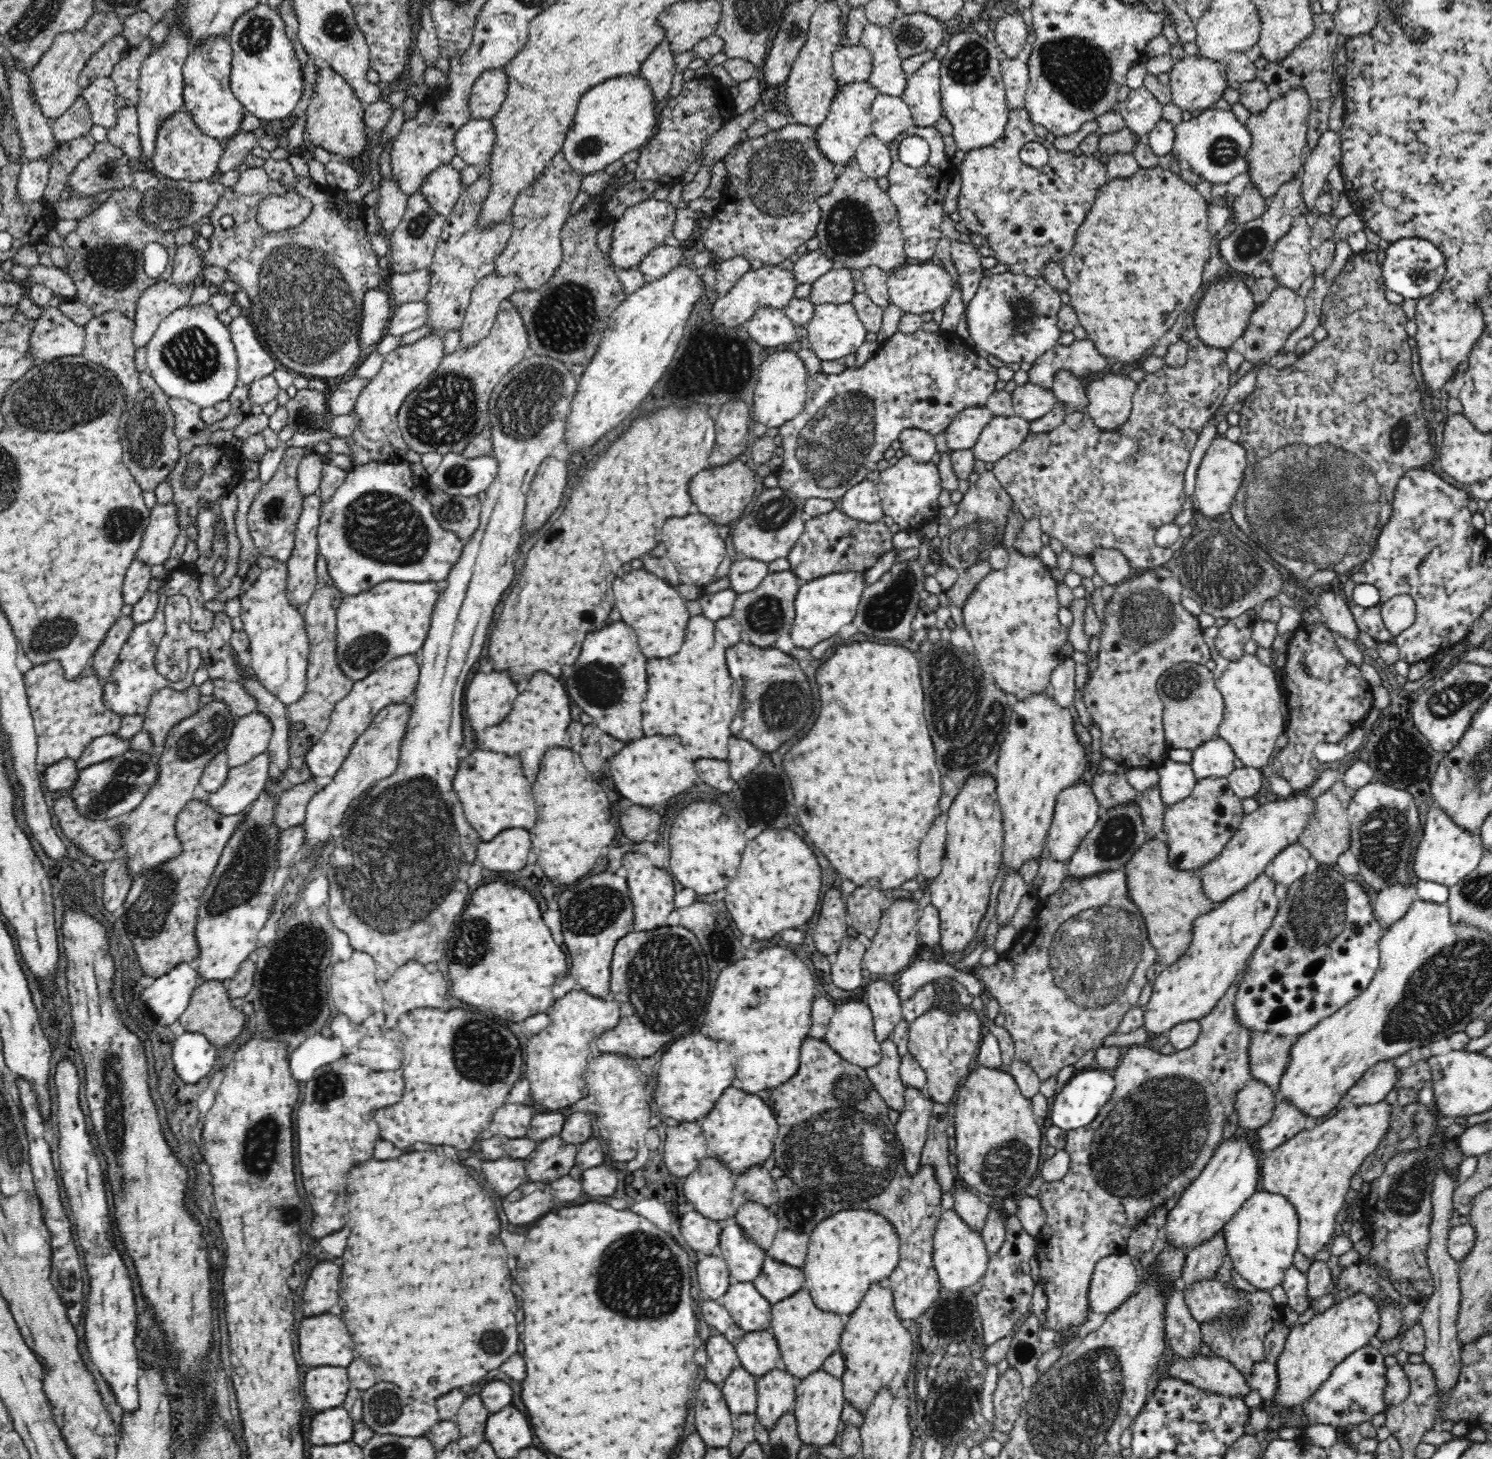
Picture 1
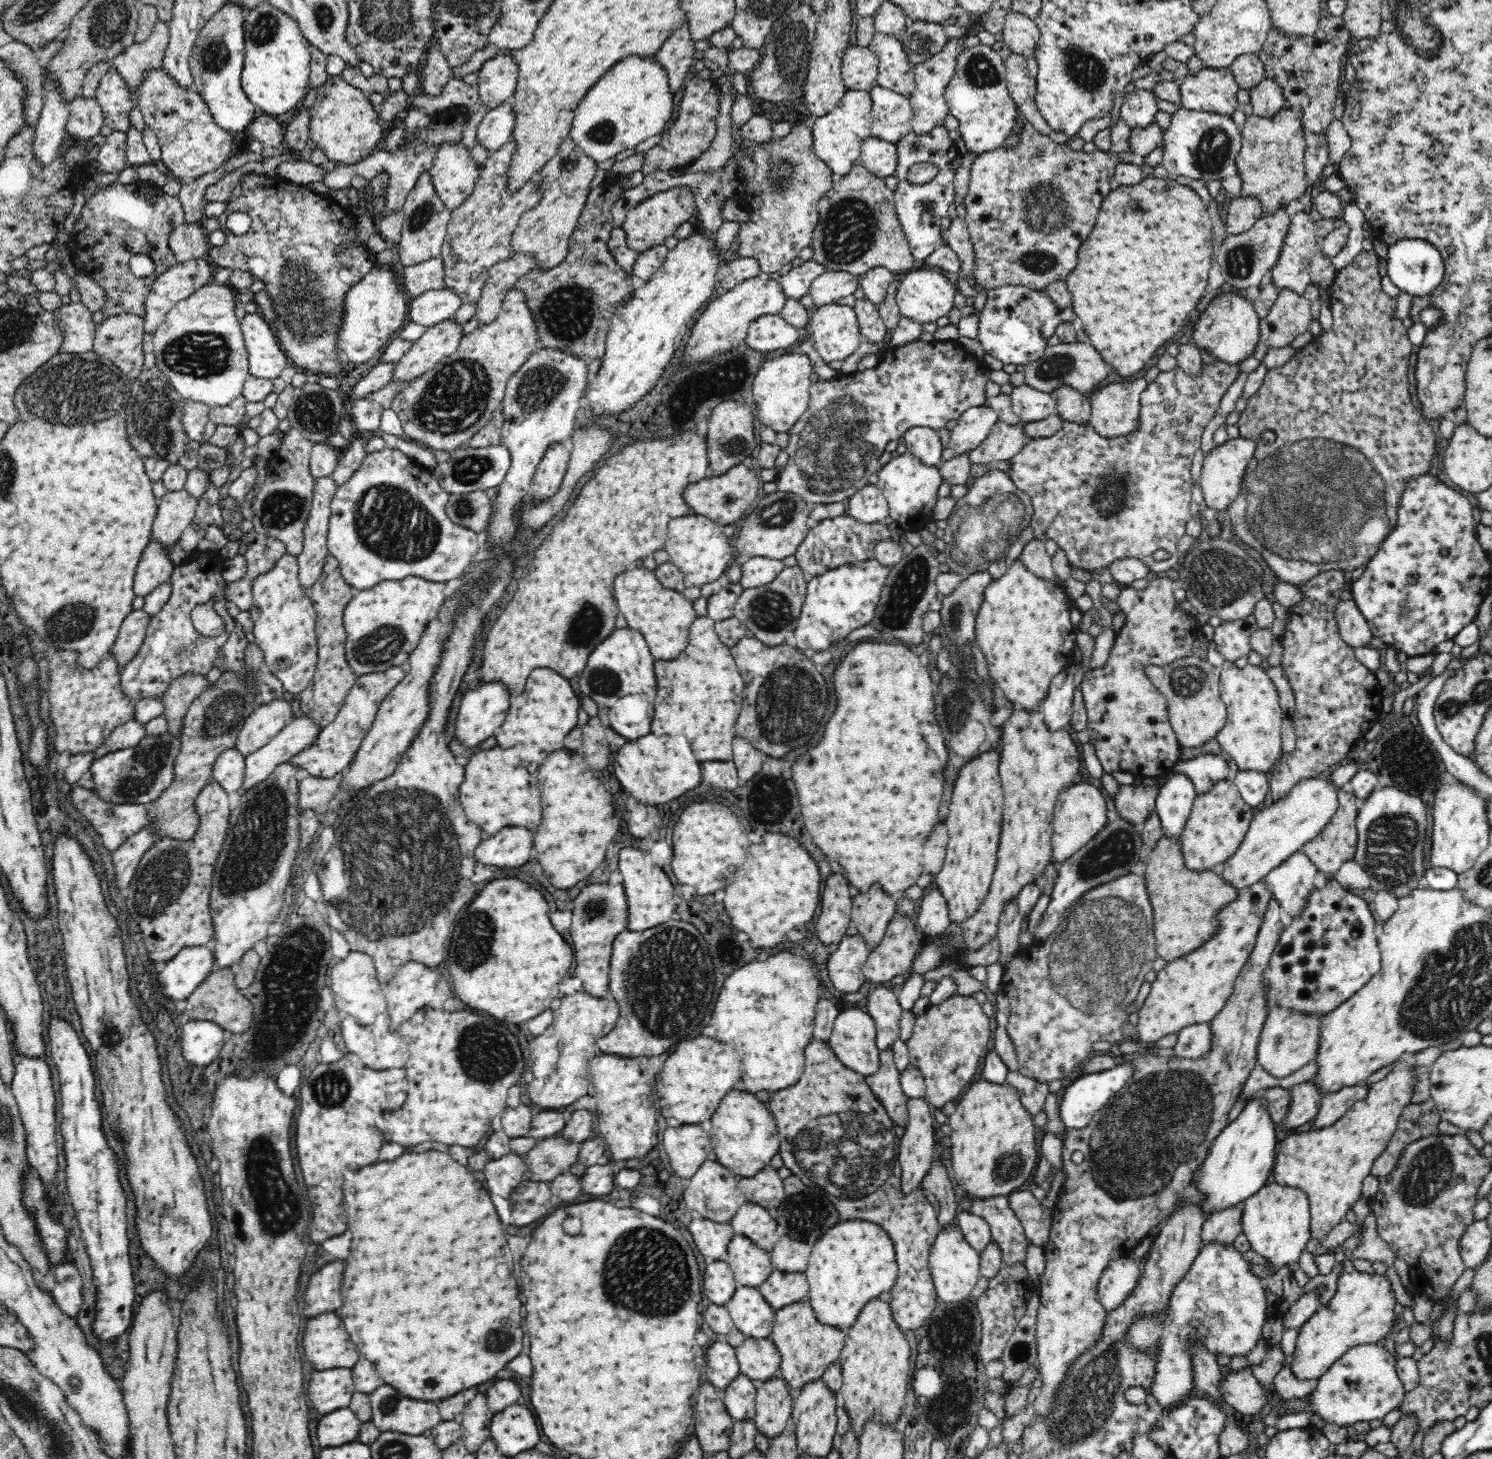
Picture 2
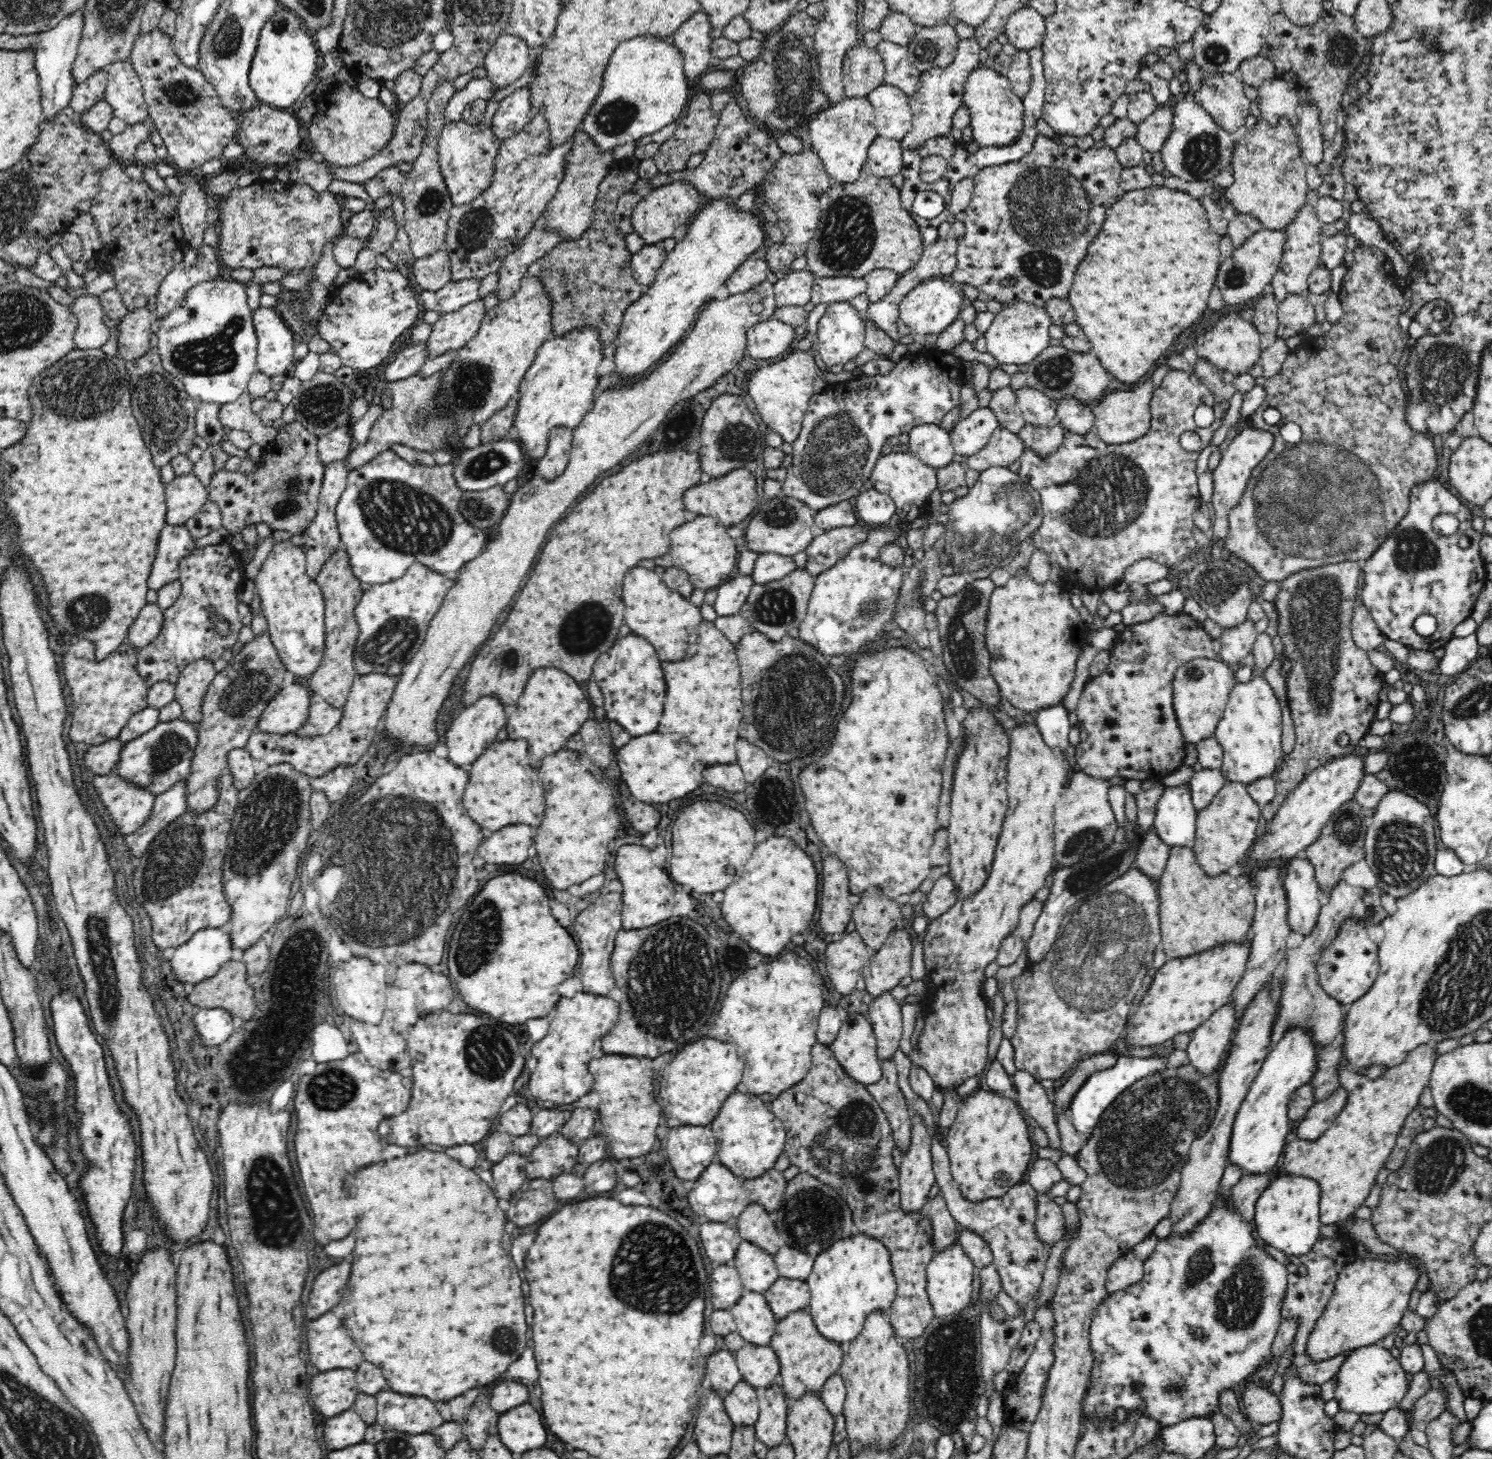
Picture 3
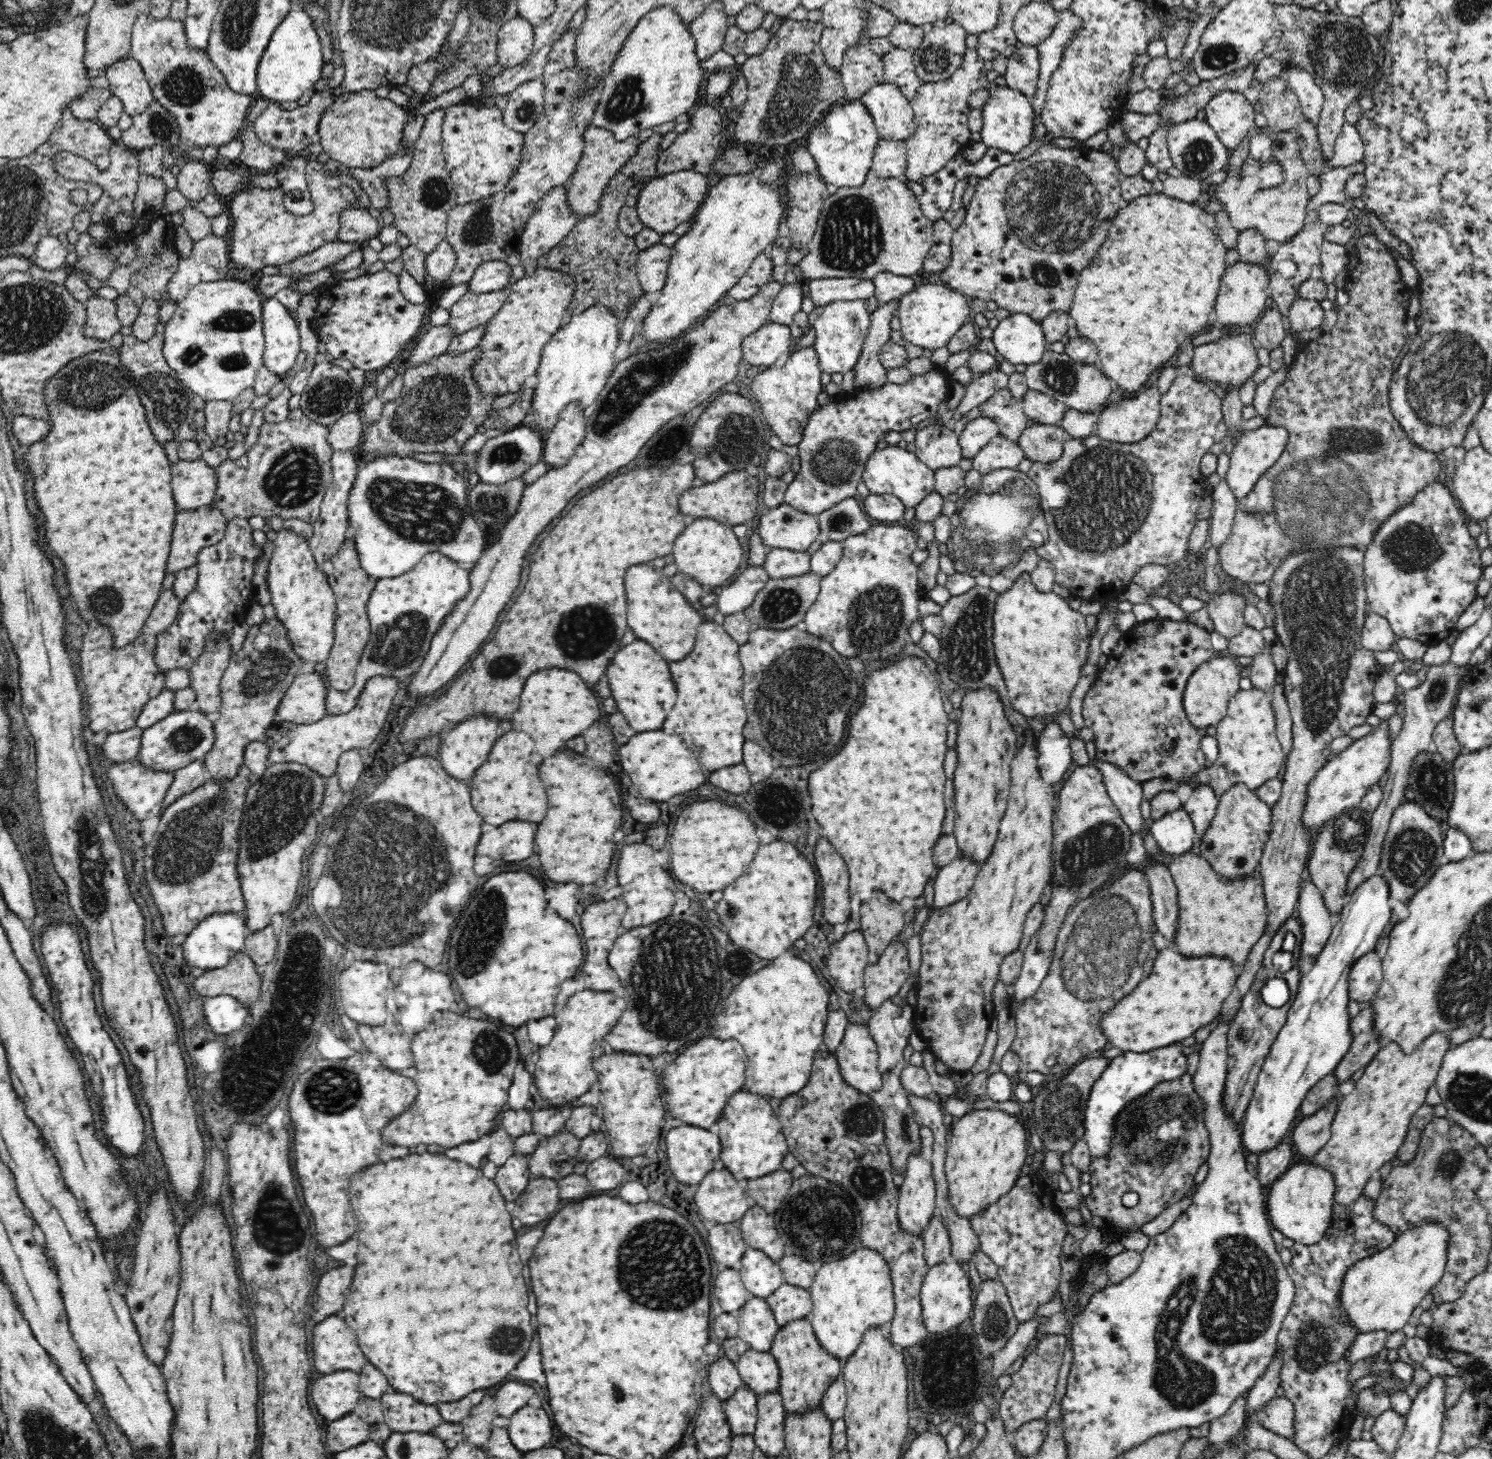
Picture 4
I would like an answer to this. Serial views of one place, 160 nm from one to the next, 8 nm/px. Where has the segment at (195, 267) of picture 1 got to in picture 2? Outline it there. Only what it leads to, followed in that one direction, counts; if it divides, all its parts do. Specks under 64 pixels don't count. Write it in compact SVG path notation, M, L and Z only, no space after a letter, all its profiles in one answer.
M183 223L173 228L169 243L177 263L192 261L207 256L208 244L207 230L201 224Z

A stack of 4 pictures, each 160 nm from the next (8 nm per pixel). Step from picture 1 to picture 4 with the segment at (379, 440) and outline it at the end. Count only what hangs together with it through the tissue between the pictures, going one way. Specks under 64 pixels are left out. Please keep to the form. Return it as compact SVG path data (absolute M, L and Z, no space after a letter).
M507 291L465 293L449 310L446 325L452 330L453 338L466 334L487 322L502 308Z

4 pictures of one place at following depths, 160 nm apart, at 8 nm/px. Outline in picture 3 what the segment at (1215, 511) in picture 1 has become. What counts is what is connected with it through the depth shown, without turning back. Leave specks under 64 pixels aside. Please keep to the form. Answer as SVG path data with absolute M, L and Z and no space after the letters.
M1248 426L1223 450L1218 465L1212 471L1214 490L1211 502L1216 511L1213 531L1217 538L1224 539L1227 535L1229 530L1228 510L1240 502L1240 498L1242 498L1242 494L1246 491L1249 479L1251 478L1252 470L1270 452L1272 442L1274 442L1272 432L1267 433L1266 431L1252 429Z

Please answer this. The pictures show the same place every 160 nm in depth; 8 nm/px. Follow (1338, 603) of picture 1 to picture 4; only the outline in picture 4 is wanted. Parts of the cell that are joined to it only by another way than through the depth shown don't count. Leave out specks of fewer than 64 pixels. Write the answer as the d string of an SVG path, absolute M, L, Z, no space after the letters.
M1368 612L1365 617L1364 626L1362 626L1361 634L1362 646L1365 649L1371 650L1372 652L1384 652L1384 650L1390 650L1392 644L1397 639L1386 618Z

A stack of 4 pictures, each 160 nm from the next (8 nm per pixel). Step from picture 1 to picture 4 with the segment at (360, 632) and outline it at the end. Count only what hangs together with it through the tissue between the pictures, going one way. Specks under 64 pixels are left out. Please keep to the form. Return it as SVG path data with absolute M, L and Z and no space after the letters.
M436 552L425 554L408 572L394 578L378 579L374 584L366 611L370 623L370 638L363 648L355 672L354 686L348 692L338 692L331 686L326 690L326 714L341 715L350 712L362 692L362 686L378 675L411 676L418 670L430 642L454 604L466 596L469 572L458 563Z

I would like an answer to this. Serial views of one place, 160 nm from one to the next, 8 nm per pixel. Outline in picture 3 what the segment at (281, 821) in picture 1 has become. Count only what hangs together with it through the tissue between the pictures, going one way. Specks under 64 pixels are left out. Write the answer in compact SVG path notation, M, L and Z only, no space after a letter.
M337 766L324 776L309 777L309 781L312 792L322 791L330 804L339 804L350 792L350 786L354 782L354 770L351 766Z

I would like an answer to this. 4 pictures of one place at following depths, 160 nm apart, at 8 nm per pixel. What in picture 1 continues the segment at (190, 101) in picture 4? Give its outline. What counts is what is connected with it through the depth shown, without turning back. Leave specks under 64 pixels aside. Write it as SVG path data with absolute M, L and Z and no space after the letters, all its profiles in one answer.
M182 108L161 124L156 148L151 158L152 170L159 176L176 180L212 181L215 179L216 164L218 164L223 150L224 143L201 134L190 117L190 111Z

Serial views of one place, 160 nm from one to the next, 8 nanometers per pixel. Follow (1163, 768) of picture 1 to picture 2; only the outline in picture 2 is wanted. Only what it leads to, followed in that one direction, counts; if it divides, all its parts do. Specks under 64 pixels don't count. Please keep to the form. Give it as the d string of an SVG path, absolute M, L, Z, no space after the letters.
M1170 772L1155 800L1166 835L1180 837L1197 792L1189 776Z

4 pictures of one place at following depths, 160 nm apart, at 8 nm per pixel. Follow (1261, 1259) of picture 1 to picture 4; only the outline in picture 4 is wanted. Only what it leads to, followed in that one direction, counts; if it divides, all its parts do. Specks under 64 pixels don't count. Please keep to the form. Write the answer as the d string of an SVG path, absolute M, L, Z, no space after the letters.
M1310 1163L1292 1164L1268 1188L1265 1201L1268 1222L1272 1228L1280 1231L1284 1238L1290 1238L1294 1243L1316 1245L1333 1222L1332 1198L1334 1198L1332 1173Z

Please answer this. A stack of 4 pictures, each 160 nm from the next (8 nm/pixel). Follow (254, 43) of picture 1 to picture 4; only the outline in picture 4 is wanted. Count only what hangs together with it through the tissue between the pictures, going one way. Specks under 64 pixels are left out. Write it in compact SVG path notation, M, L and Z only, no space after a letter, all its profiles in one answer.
M295 6L274 28L260 58L256 74L257 97L277 104L297 102L306 90L312 90L312 86L325 76L324 66L322 44L313 18L304 8Z

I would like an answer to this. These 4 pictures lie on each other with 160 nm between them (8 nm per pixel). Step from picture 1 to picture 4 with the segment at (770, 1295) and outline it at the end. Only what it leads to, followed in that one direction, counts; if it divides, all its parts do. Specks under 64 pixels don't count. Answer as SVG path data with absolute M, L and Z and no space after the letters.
M785 1281L765 1300L781 1328L794 1320L804 1319L813 1310L809 1289Z

